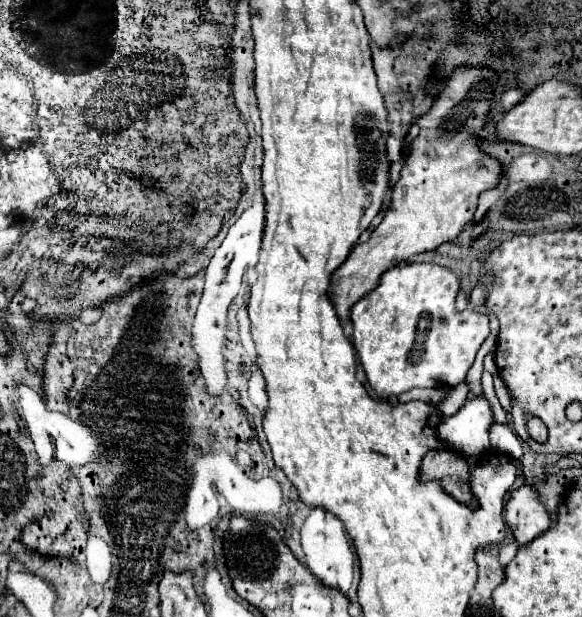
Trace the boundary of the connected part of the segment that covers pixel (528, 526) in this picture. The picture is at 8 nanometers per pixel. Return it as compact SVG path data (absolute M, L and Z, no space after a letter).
M531 485L515 489L505 507L505 521L515 539L525 545L549 529L549 511Z

